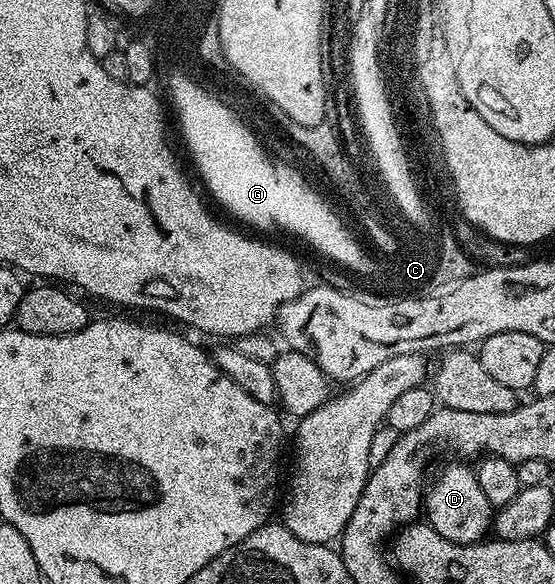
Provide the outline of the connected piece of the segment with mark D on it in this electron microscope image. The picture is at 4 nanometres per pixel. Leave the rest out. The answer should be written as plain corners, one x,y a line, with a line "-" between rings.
463,461
447,464
434,479
433,483
428,484
424,492
424,514
426,522
434,527
442,538
449,539
453,543
471,545
474,542
484,540
492,530
494,524
495,507
489,503
485,493
481,490
478,474

